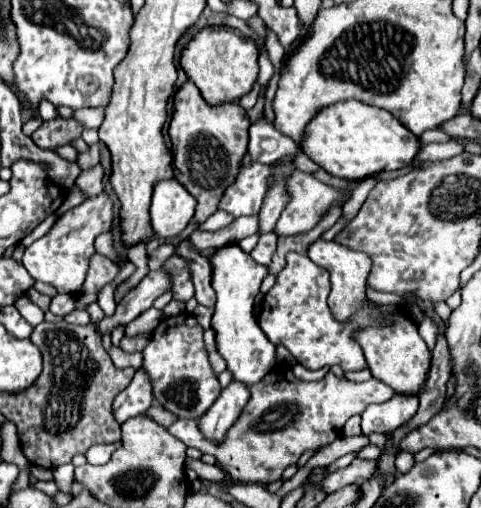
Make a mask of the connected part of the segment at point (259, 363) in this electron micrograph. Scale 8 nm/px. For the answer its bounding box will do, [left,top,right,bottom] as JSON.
[209,244,275,384]

